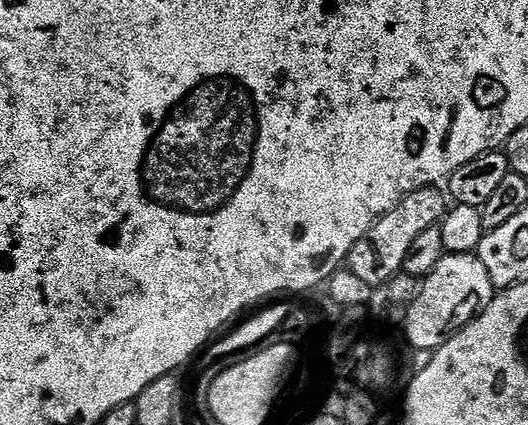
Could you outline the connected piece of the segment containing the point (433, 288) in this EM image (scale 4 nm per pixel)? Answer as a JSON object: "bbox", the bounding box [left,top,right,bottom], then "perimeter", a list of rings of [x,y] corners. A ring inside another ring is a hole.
{"bbox":[403,254,495,354],"perimeter":[[[446,254],[420,281],[417,297],[407,314],[403,333],[413,348],[424,354],[444,346],[455,333],[464,330],[493,300],[495,289],[487,266],[475,254]]]}

